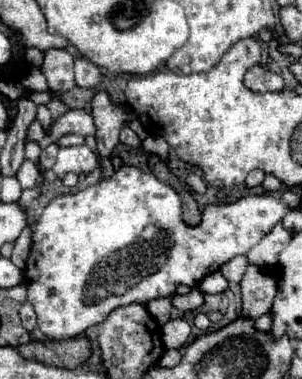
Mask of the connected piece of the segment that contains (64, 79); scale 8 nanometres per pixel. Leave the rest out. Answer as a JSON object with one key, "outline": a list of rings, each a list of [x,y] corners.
{"outline":[[[65,48],[47,50],[41,72],[45,74],[45,78],[49,82],[49,88],[53,92],[67,92],[75,86],[73,56]]]}

